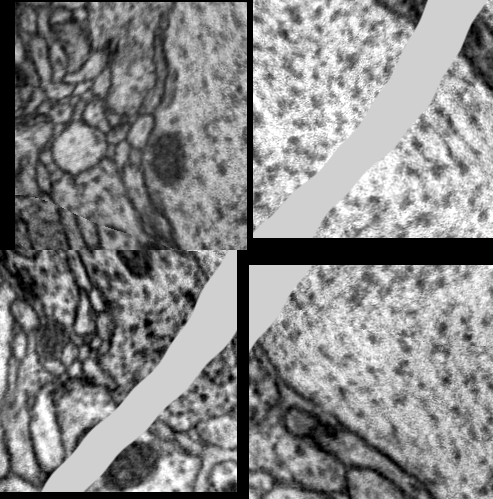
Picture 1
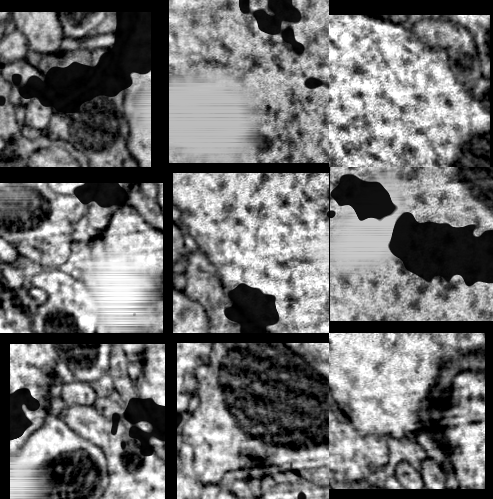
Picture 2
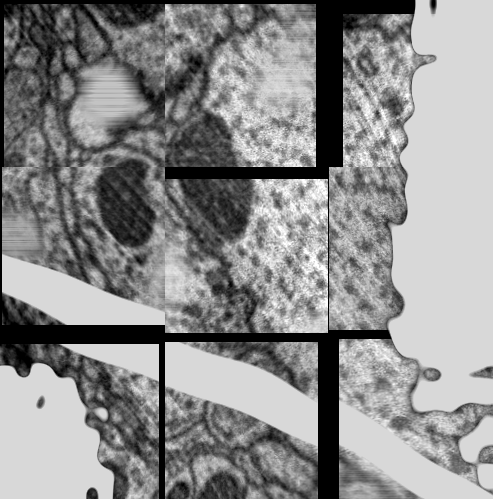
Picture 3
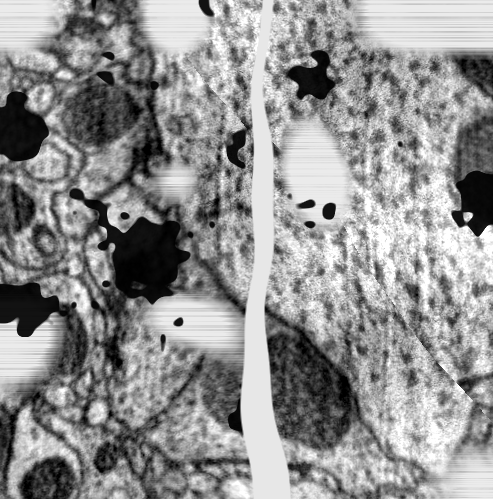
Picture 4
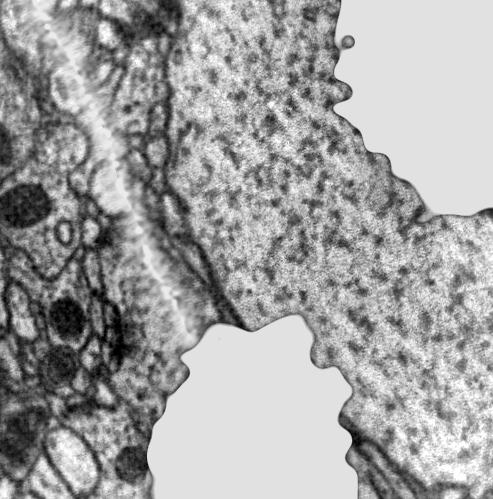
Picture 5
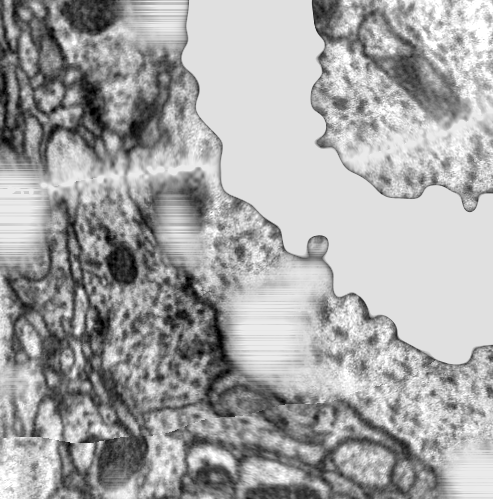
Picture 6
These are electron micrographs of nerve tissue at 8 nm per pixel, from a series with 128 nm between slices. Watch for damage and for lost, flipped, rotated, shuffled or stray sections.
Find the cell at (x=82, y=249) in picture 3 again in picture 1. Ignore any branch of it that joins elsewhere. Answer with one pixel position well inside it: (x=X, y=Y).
(x=85, y=325)

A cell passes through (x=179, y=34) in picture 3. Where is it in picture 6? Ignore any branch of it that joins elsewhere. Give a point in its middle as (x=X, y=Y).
(x=114, y=22)

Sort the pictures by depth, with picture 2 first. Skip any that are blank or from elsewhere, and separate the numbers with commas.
2, 4, 5, 1, 6, 3

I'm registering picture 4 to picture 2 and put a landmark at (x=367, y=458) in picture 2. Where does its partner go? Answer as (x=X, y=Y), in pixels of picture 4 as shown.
(x=393, y=477)

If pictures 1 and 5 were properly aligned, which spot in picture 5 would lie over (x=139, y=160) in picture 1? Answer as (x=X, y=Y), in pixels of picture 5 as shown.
(x=165, y=171)

